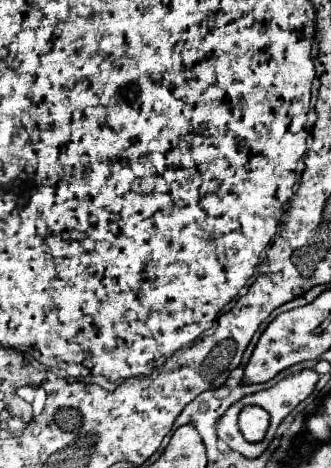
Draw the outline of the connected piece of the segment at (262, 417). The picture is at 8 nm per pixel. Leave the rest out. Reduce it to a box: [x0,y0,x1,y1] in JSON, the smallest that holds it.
[237,405,269,443]

